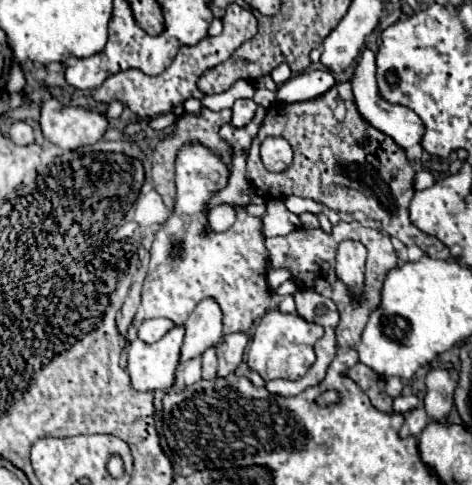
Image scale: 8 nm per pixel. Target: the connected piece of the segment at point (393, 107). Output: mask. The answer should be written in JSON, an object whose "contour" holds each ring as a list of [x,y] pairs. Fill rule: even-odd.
{"contour":[[[363,50],[357,66],[355,66],[355,74],[351,76],[351,90],[353,90],[353,96],[355,96],[355,104],[357,104],[357,110],[361,114],[361,118],[375,126],[379,132],[387,134],[389,138],[393,138],[401,148],[409,148],[413,144],[419,144],[421,142],[421,136],[423,136],[423,122],[421,118],[405,108],[405,106],[399,106],[399,104],[391,104],[387,102],[381,94],[379,94],[379,88],[377,88],[377,66],[375,66],[375,54],[371,50]]]}

